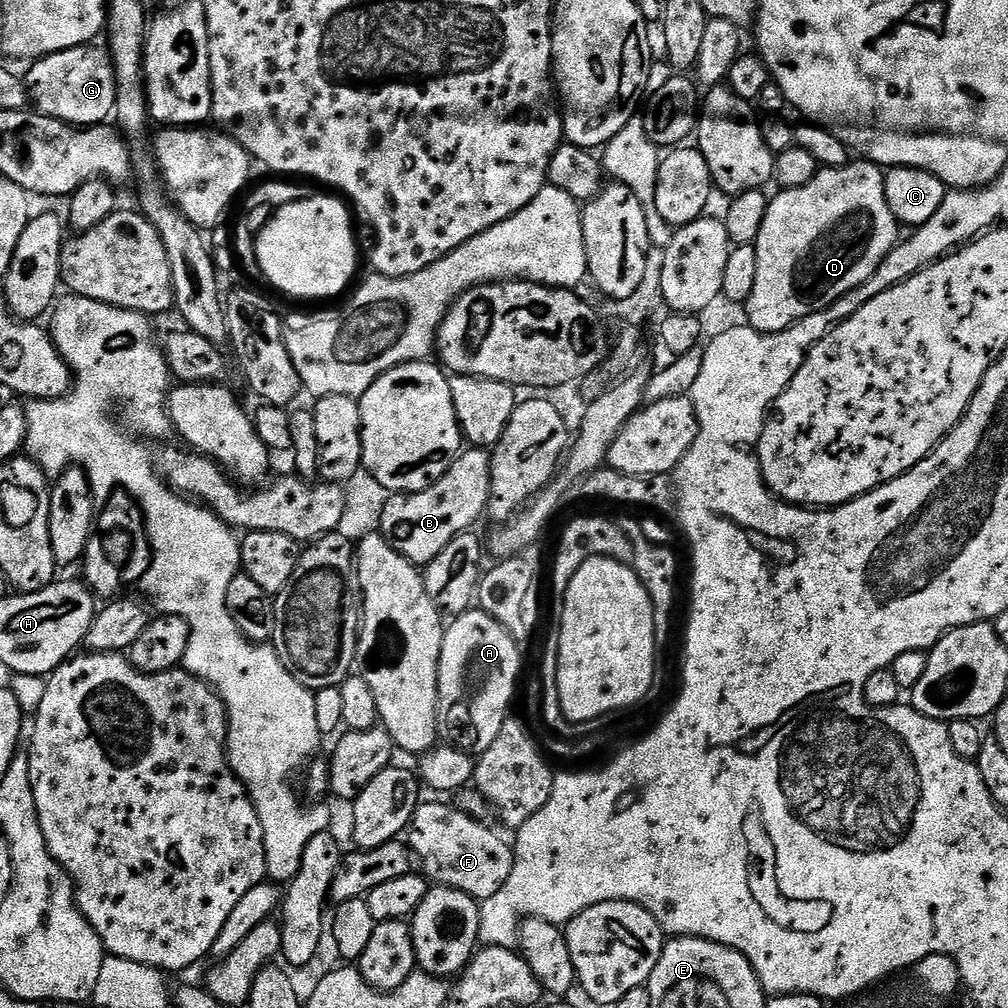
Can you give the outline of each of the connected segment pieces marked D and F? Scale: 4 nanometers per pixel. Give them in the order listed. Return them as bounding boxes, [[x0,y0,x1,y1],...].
[[746,158,898,332],[406,802,514,902]]

